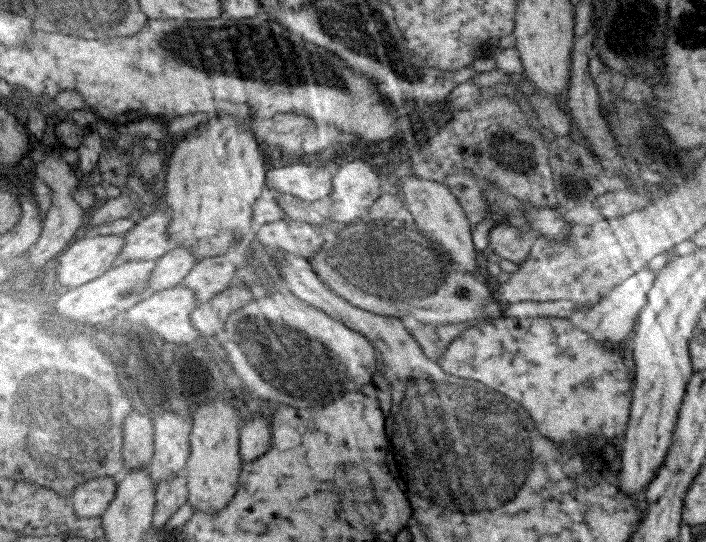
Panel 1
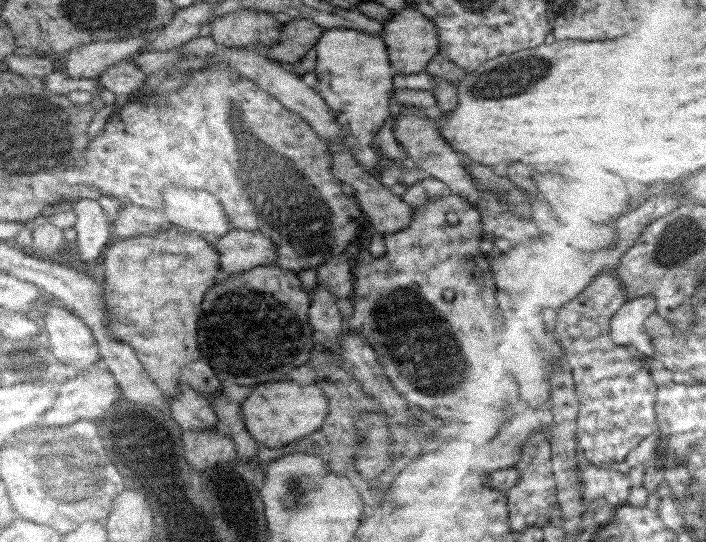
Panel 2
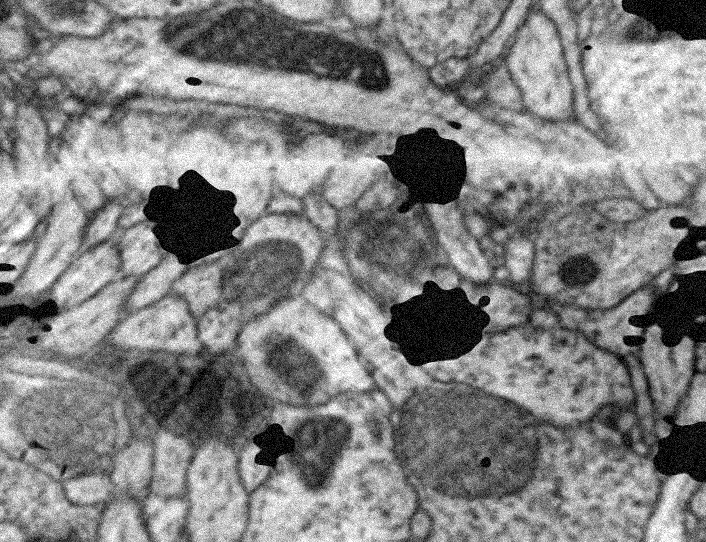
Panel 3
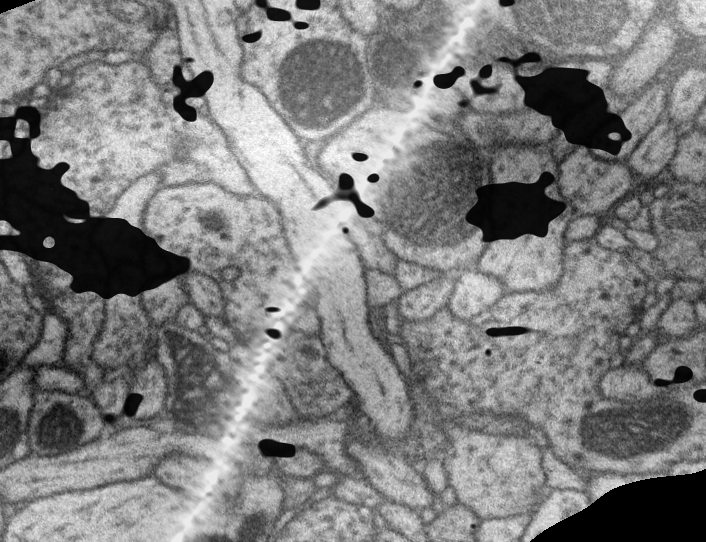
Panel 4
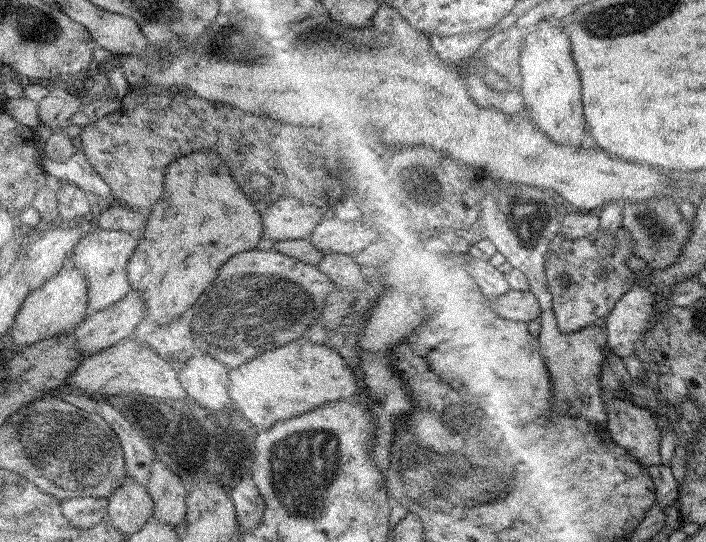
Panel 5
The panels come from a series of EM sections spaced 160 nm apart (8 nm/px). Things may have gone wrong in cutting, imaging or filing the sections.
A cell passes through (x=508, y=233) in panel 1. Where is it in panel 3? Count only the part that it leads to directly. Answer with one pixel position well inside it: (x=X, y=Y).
(x=520, y=252)

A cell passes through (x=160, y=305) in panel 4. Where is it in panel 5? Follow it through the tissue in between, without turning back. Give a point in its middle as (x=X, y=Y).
(x=520, y=305)

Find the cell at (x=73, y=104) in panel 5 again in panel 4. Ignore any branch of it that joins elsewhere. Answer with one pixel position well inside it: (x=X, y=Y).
(x=676, y=320)

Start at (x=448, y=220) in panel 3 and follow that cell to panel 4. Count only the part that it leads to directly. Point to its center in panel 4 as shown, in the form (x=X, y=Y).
(x=203, y=293)

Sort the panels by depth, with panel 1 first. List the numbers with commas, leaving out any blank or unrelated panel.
1, 3, 5, 4, 2

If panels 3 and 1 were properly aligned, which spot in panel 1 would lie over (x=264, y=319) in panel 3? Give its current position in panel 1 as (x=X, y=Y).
(x=262, y=328)

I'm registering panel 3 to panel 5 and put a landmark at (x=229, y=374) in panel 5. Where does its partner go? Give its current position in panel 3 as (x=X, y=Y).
(x=248, y=339)

